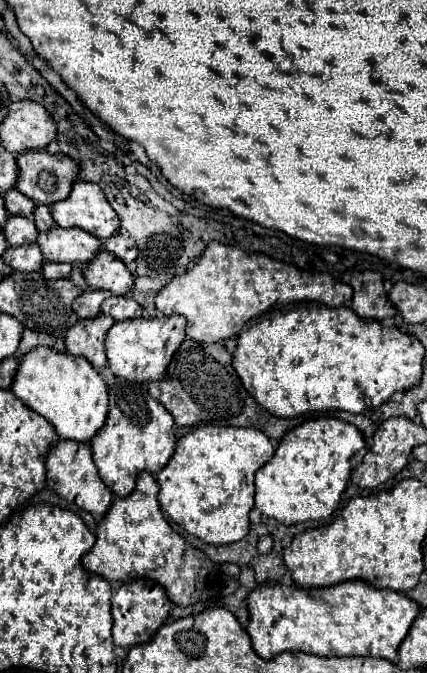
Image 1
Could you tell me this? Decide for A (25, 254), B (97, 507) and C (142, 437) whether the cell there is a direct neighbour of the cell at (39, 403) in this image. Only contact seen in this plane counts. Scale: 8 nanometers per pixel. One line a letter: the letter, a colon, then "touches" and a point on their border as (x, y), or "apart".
A: apart
B: touches (74, 440)
C: touches (107, 413)

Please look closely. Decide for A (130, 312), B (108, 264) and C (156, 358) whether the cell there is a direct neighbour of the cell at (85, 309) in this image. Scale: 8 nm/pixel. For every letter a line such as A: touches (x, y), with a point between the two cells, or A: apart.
A: touches (102, 303)
B: touches (101, 289)
C: apart

